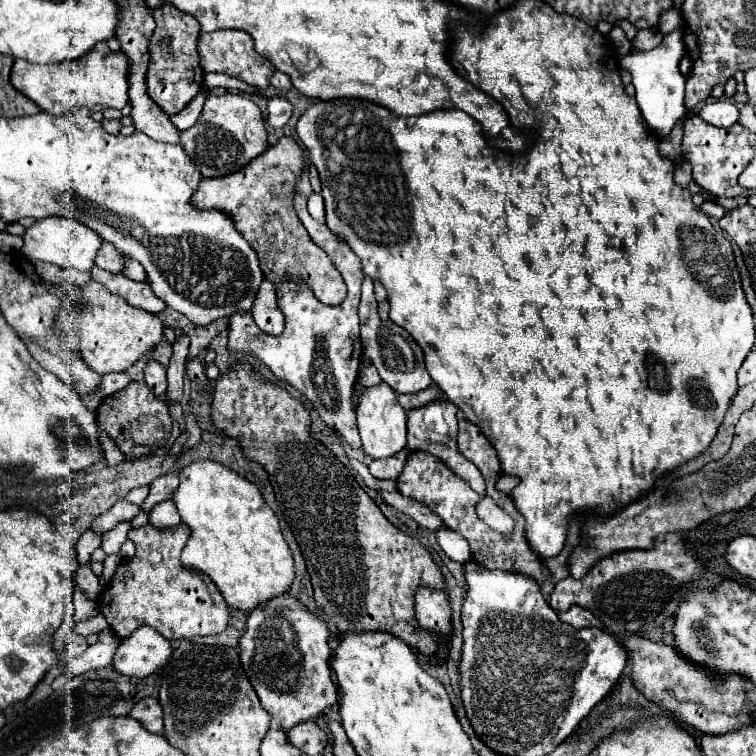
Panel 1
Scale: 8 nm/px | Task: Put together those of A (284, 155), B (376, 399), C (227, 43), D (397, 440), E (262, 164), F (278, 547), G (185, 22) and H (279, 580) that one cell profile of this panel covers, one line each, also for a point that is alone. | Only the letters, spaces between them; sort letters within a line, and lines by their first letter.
A E
B D
C
F H
G

